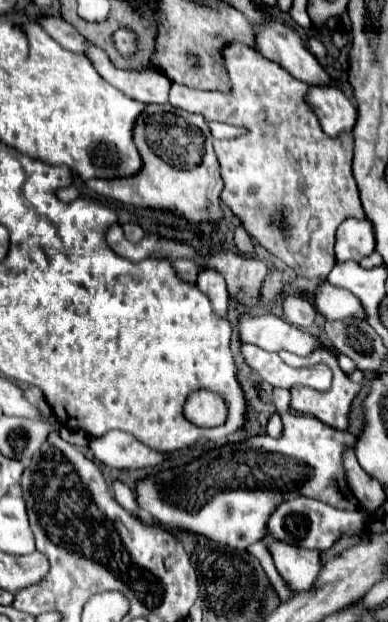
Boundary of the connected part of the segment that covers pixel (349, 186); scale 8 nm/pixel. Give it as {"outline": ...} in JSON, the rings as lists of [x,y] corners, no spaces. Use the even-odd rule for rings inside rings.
{"outline":[[[88,43],[88,57],[96,71],[114,87],[124,91],[128,97],[138,99],[142,103],[166,103],[168,91],[170,91],[170,105],[180,107],[188,113],[198,113],[206,121],[220,121],[230,125],[244,125],[250,129],[250,133],[228,139],[228,147],[214,147],[222,179],[224,179],[224,191],[222,191],[222,203],[236,213],[236,217],[242,221],[244,229],[250,237],[254,237],[266,251],[276,255],[280,261],[284,261],[288,267],[292,267],[298,275],[308,279],[326,279],[326,273],[332,271],[336,265],[334,257],[334,235],[338,225],[346,217],[364,217],[364,209],[360,205],[360,193],[352,175],[352,139],[350,135],[340,137],[328,137],[314,115],[314,111],[306,105],[306,93],[308,85],[294,79],[284,67],[278,63],[272,63],[264,55],[260,55],[254,49],[246,49],[246,45],[228,45],[224,49],[226,69],[230,73],[232,91],[230,93],[218,93],[218,91],[194,91],[184,89],[182,85],[172,85],[166,75],[146,69],[146,71],[124,71],[110,63],[108,55]],[[314,219],[314,233],[300,233],[306,231],[306,221]]]}

